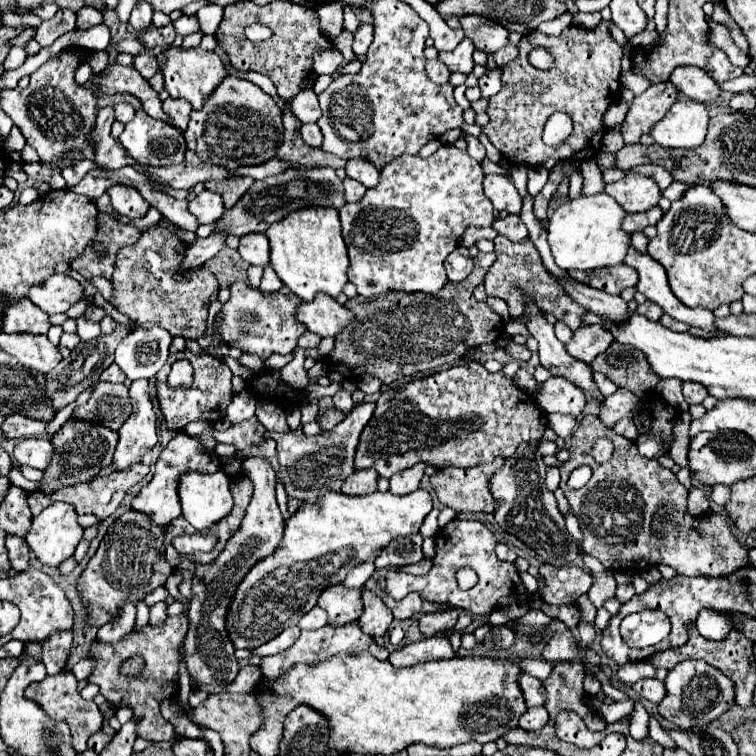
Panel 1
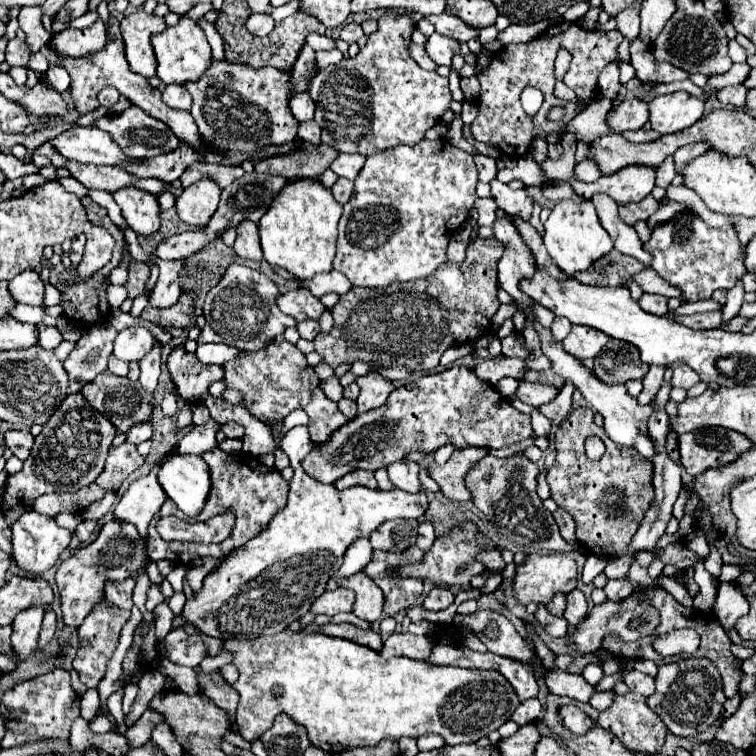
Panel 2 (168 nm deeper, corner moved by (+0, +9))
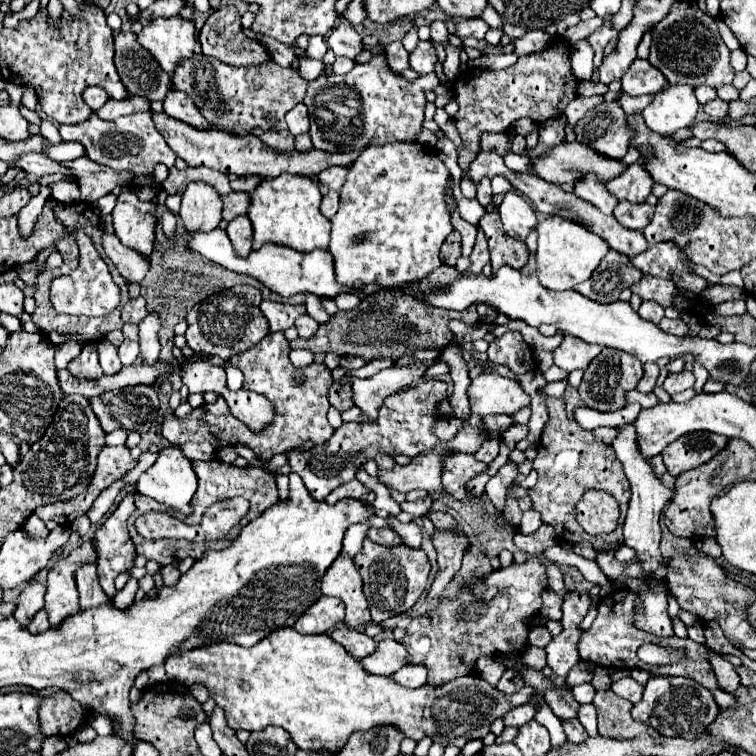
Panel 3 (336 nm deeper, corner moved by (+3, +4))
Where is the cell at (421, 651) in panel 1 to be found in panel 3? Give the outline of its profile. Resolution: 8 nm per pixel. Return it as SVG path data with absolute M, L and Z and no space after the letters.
M383 639L375 653L365 657L361 661L361 665L369 671L369 673L379 673L379 675L393 675L395 671L399 671L401 667L407 665L407 649L405 645L401 645L395 639Z

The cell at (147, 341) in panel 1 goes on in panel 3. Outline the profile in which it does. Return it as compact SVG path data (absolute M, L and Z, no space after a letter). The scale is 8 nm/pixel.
M125 339L121 345L119 345L119 359L123 365L131 365L139 355L139 343L137 341L129 341Z

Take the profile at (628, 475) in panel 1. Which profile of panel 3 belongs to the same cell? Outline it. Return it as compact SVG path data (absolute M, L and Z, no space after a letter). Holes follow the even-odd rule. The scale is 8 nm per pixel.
M553 397L549 401L547 409L549 409L549 421L545 423L541 441L537 445L539 453L533 461L533 469L537 469L537 473L539 473L537 485L529 491L529 495L533 499L533 509L537 509L541 513L543 523L553 525L561 543L589 541L597 551L603 551L603 547L609 547L609 549L621 547L627 503L631 497L631 489L629 489L629 481L623 473L623 465L619 465L619 459L615 457L611 445L597 441L591 431L583 429L575 419L569 419L565 415L565 401L561 397ZM591 489L601 489L617 499L620 518L615 533L604 535L604 537L589 537L583 531L583 527L577 523L575 507L577 507L581 495Z

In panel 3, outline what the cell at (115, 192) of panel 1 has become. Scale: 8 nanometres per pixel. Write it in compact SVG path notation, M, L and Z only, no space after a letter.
M123 189L111 213L115 235L123 241L123 245L147 257L151 255L155 243L155 209L157 205L153 201L141 201L131 189Z

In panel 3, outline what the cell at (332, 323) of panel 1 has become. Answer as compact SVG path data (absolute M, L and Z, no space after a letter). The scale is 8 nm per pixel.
M263 301L261 309L263 309L263 315L271 321L273 333L293 327L295 319L305 315L305 305L289 305L289 303L277 303L277 301Z

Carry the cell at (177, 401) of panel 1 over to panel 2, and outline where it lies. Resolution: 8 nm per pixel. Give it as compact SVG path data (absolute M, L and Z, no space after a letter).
M174 348L170 352L168 370L178 394L186 402L194 402L206 396L208 386L214 380L222 380L222 366L206 366L194 354L188 354L184 348Z

